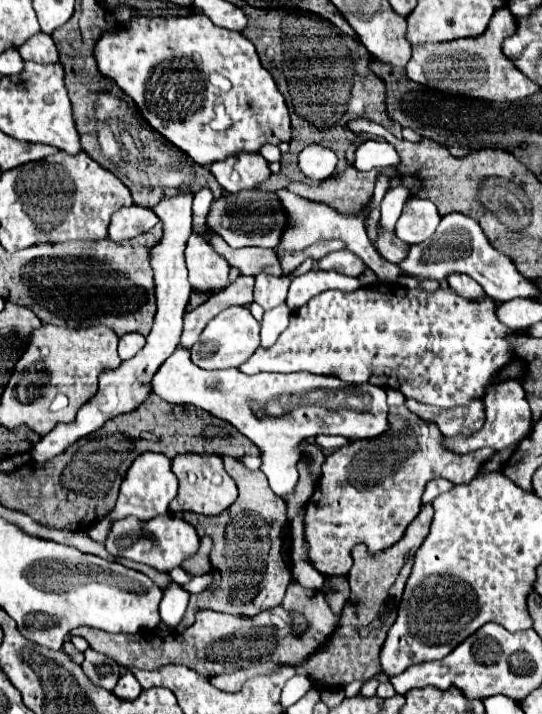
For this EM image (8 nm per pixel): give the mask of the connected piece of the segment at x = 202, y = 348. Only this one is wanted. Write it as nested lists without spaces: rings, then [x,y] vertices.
[[[232,306],[222,310],[216,318],[212,318],[204,332],[200,334],[200,340],[190,348],[192,362],[200,368],[238,368],[244,364],[260,346],[260,322],[252,316],[252,312],[246,306]]]

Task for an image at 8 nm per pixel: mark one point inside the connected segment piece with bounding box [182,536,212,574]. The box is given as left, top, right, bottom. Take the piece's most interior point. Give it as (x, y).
(199, 563)

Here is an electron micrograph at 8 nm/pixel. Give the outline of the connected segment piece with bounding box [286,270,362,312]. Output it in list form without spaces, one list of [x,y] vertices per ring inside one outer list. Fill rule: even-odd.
[[[310,270],[302,276],[294,276],[290,290],[288,290],[288,298],[286,304],[290,306],[292,312],[296,312],[296,308],[304,306],[312,296],[324,292],[324,290],[356,290],[362,288],[358,278],[348,278],[340,272],[322,272],[322,270]]]

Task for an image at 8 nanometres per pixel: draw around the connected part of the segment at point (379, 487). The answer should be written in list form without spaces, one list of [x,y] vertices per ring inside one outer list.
[[[412,412],[406,416],[390,414],[388,422],[390,426],[382,436],[372,440],[354,440],[352,444],[334,450],[322,466],[322,478],[306,506],[306,540],[310,544],[310,560],[324,576],[348,574],[352,566],[352,548],[356,544],[366,544],[370,554],[382,552],[396,544],[408,524],[418,516],[428,480],[442,476],[454,484],[468,484],[478,476],[482,464],[496,454],[492,448],[480,448],[468,454],[450,452],[444,448],[444,436],[436,424],[420,420]]]

